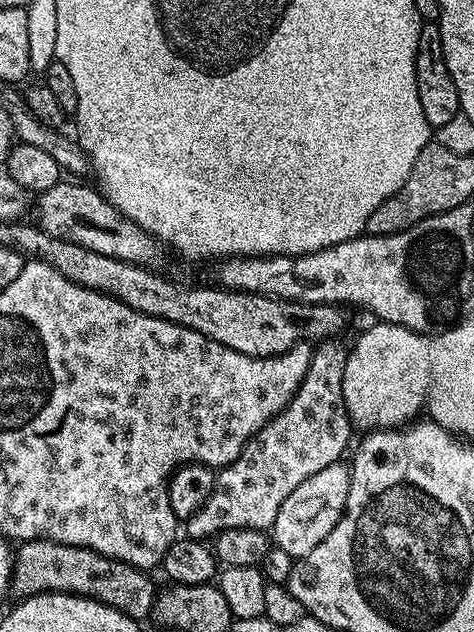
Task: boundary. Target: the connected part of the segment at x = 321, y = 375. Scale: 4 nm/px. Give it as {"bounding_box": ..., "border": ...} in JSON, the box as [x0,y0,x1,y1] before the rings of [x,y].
{"bounding_box":[183,339,355,541],"border":[[[327,339],[313,347],[309,372],[303,377],[295,397],[291,397],[289,404],[247,441],[235,461],[216,472],[211,497],[207,497],[205,504],[184,520],[183,531],[188,538],[209,541],[227,529],[259,529],[268,532],[275,517],[279,517],[283,501],[287,501],[287,497],[291,497],[291,493],[295,493],[295,489],[299,489],[307,477],[315,477],[319,469],[327,469],[327,465],[342,462],[341,454],[350,450],[349,438],[355,435],[355,428],[349,421],[347,405],[343,401],[343,369],[347,365],[349,353],[346,344],[337,342],[341,341]]]}

